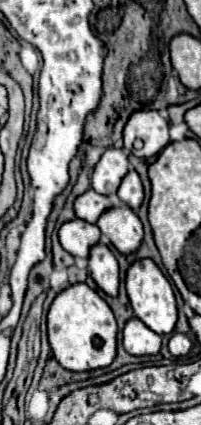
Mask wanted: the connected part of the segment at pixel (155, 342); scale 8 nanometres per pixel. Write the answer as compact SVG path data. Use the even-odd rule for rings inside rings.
M138 318L128 320L124 328L124 350L132 356L156 356L160 352L162 338L150 332Z

